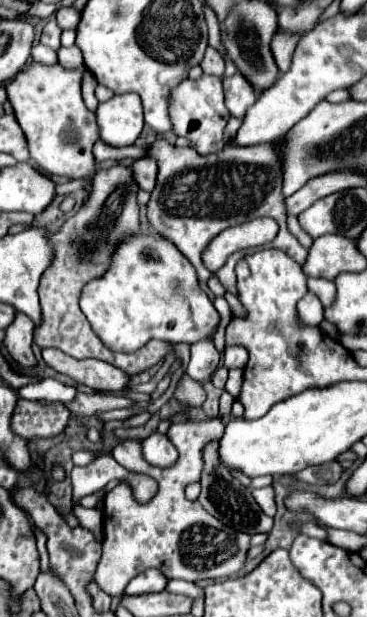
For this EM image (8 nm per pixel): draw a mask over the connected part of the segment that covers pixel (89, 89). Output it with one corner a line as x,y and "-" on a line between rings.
87,70
87,72
85,73
87,74
84,74
81,83
82,98
86,107
90,111
95,112
95,108
97,108
97,104
99,104
98,100
95,97
95,88
97,88
97,80
93,74
89,74
92,73
89,72
89,70

